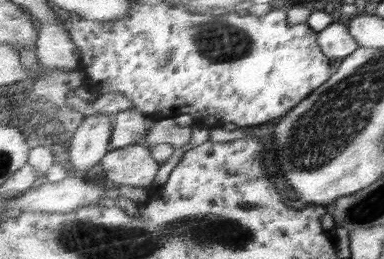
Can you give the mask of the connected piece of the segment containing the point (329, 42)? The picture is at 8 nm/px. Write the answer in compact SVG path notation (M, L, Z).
M341 21L334 23L319 34L318 39L325 54L336 62L340 62L355 51L362 49L359 41L352 35L349 26L345 26Z

